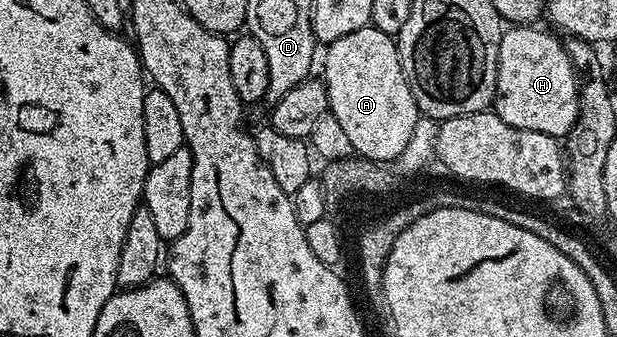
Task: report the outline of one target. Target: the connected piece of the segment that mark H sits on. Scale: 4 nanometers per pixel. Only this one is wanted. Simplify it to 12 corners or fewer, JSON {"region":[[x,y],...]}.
{"region":[[512,26],[494,111],[518,130],[567,137],[578,74],[540,26]]}

